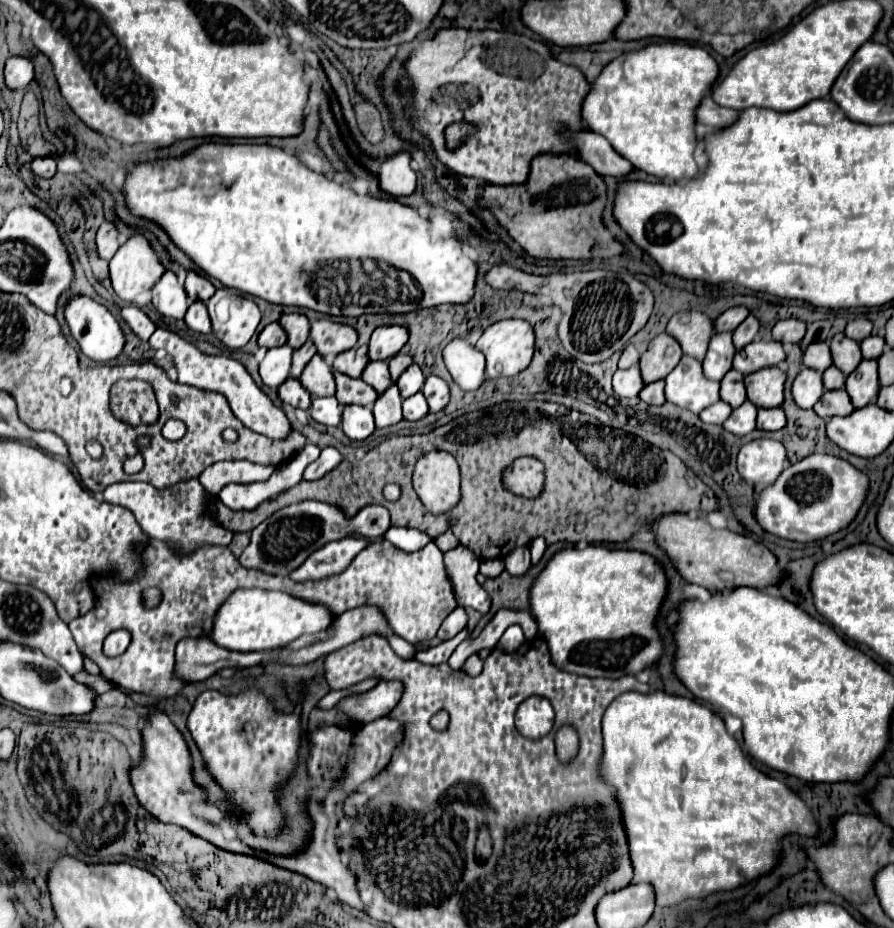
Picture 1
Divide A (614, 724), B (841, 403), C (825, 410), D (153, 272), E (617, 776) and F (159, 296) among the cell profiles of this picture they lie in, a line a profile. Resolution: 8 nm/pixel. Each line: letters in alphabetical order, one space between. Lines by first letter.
A E
B C
D
F

